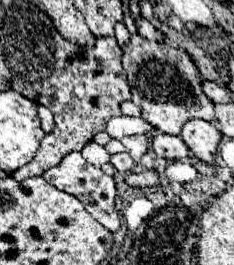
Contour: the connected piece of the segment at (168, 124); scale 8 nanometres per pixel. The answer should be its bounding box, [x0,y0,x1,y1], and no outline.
[123,35,215,135]

